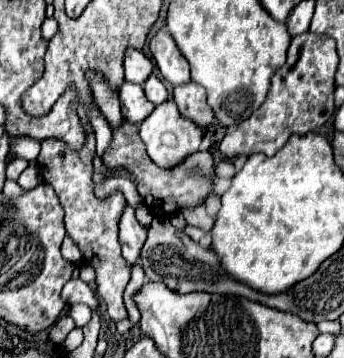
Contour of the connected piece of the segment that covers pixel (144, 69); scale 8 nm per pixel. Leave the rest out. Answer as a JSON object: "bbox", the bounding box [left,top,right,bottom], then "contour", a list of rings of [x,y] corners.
{"bbox":[125,49,153,83],"contour":[[[139,49],[125,51],[125,81],[129,83],[143,83],[153,71],[153,63],[143,55]]]}

